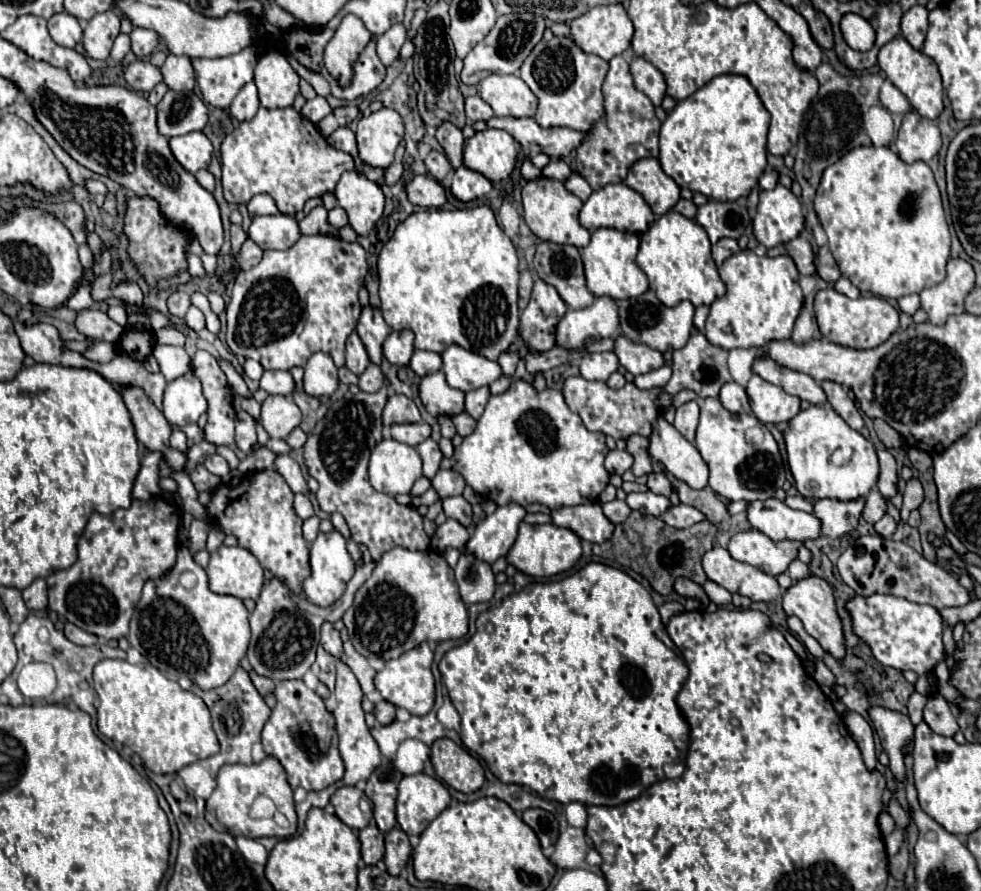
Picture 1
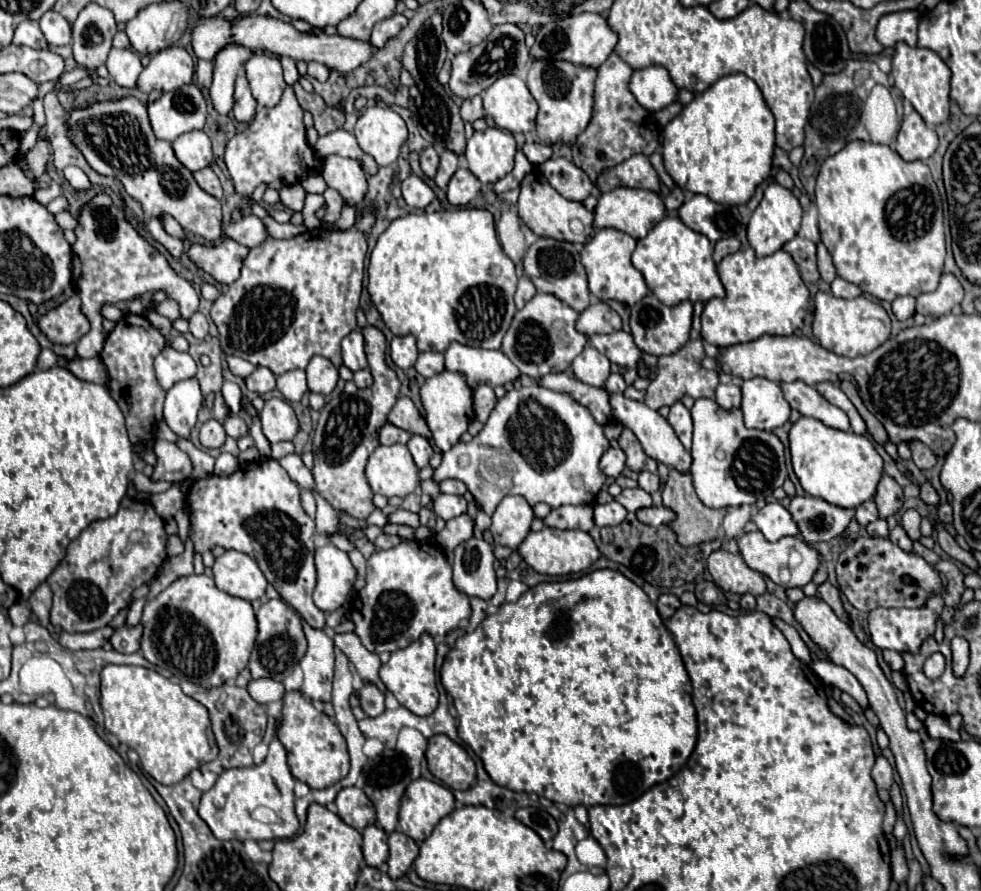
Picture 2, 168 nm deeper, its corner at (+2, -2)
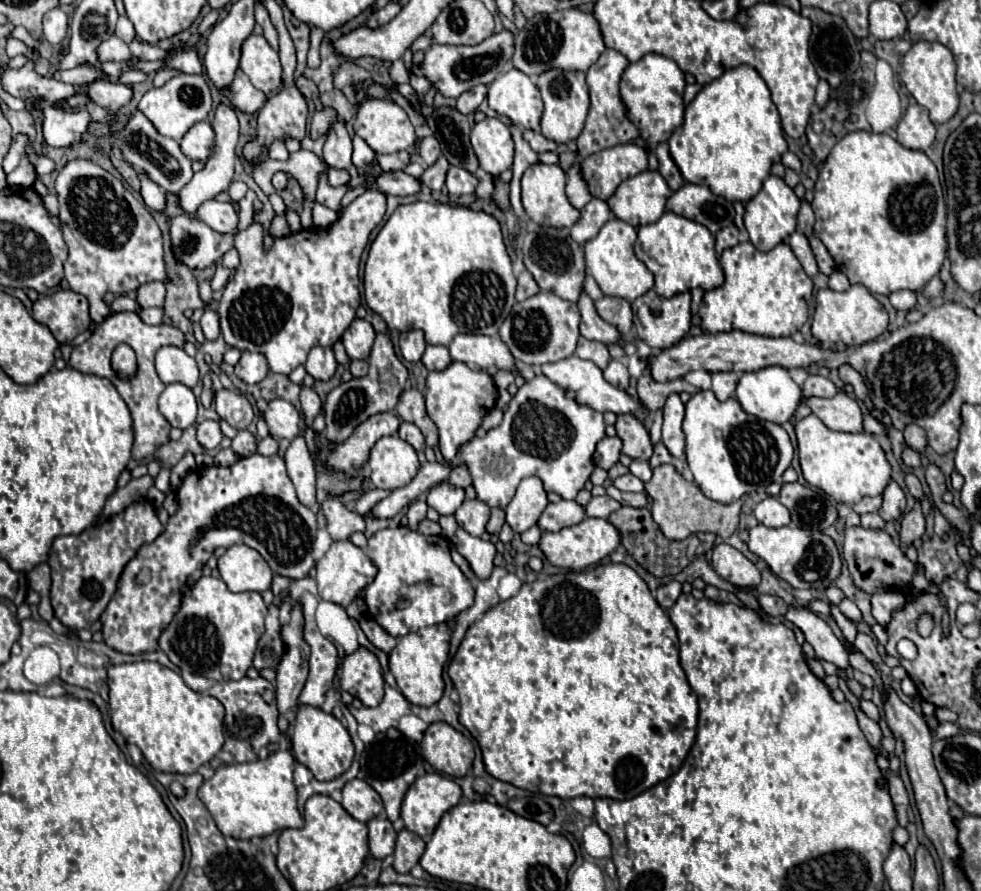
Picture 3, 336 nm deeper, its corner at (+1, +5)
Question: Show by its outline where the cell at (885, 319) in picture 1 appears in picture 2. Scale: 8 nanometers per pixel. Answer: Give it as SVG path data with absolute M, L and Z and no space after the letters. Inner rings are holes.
M818 291L814 297L814 323L812 331L818 343L838 355L844 357L858 357L874 351L880 343L890 337L890 317L888 313L874 301L866 299L864 295L854 299L838 299L832 293Z

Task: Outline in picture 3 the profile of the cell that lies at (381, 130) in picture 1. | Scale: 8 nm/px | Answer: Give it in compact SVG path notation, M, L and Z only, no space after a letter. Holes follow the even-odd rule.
M365 100L359 106L353 128L377 154L407 150L417 140L407 112L391 100Z

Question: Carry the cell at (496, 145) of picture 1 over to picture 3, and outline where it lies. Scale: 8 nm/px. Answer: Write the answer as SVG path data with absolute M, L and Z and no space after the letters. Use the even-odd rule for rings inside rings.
M499 118L477 122L471 130L471 144L485 172L499 176L513 166L513 138L509 126Z

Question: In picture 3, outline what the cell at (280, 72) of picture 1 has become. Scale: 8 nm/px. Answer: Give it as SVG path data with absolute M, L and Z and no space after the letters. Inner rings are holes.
M251 34L243 42L239 68L249 76L251 84L255 88L261 88L261 92L265 94L271 94L281 88L279 54L267 44L263 36Z

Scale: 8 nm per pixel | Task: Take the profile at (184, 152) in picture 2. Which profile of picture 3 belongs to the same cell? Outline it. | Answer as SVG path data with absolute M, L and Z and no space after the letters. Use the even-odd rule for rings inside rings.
M203 120L201 124L193 124L193 128L189 128L189 132L179 142L179 146L189 160L205 162L213 150L213 128L211 128L211 124L207 120Z

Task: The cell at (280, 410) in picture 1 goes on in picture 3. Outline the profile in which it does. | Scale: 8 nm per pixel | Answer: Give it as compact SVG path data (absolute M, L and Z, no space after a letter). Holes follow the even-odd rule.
M275 398L267 404L265 410L265 422L269 426L269 434L277 440L293 440L299 434L301 414L297 408L283 398Z

